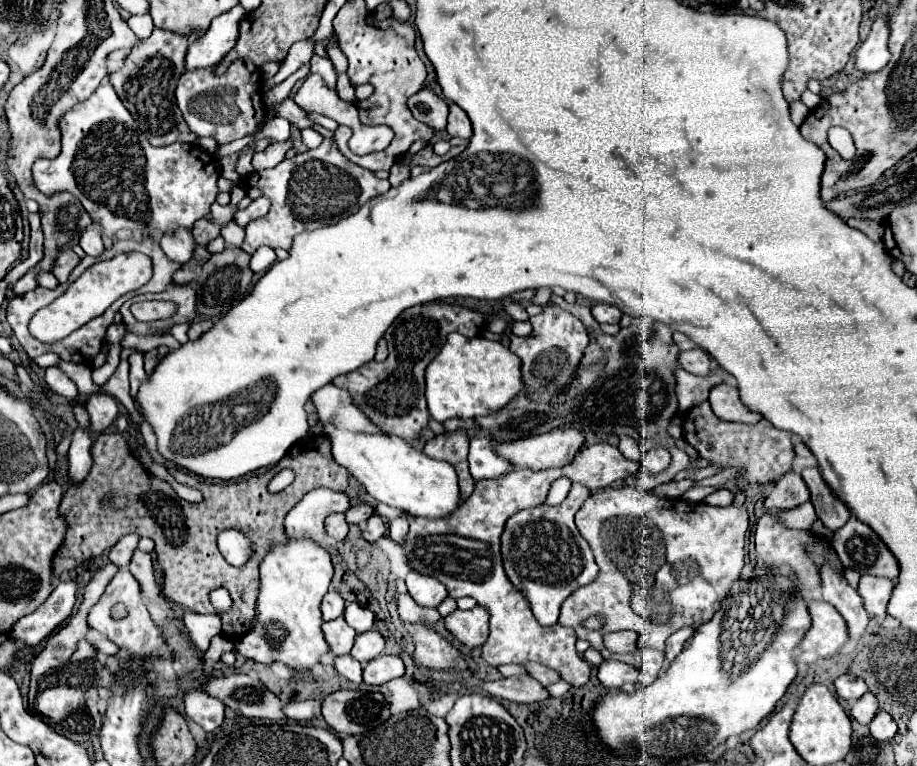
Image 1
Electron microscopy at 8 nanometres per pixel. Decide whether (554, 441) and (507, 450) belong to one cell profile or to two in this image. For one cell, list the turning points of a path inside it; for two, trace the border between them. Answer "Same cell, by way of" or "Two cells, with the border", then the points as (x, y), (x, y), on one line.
Same cell, by way of (530, 446)

